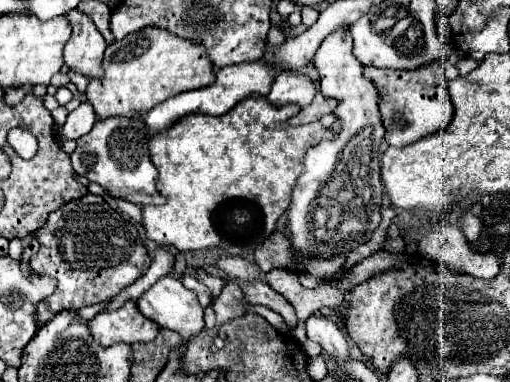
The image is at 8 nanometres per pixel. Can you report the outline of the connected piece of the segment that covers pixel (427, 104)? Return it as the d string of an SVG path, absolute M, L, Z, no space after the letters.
M441 62L409 72L367 66L365 76L379 90L379 112L389 146L407 146L423 136L431 136L431 132L439 132L439 128L447 128L447 122L451 122L453 104L447 92L447 82L443 82Z

